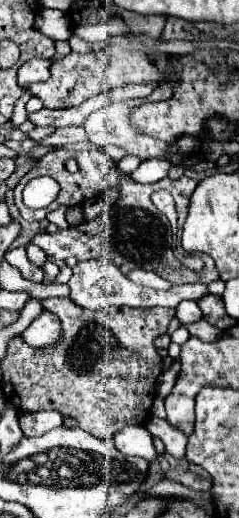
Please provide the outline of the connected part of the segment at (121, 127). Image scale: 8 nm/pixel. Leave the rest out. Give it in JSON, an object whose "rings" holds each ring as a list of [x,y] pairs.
{"rings":[[[162,84],[160,88],[154,88],[154,92],[150,96],[144,96],[144,98],[134,98],[134,100],[124,100],[124,102],[116,102],[116,104],[108,104],[100,110],[96,110],[94,114],[88,116],[88,120],[84,122],[84,130],[88,134],[88,140],[100,148],[102,142],[106,144],[114,144],[114,146],[120,146],[120,148],[126,148],[128,154],[134,154],[142,160],[146,158],[160,158],[164,154],[164,150],[168,148],[166,144],[162,144],[160,140],[154,140],[150,136],[144,136],[140,132],[136,132],[132,126],[130,126],[130,120],[128,120],[128,114],[132,108],[144,104],[144,102],[158,102],[158,100],[168,100],[172,96],[172,90],[168,88],[168,84]]]}

